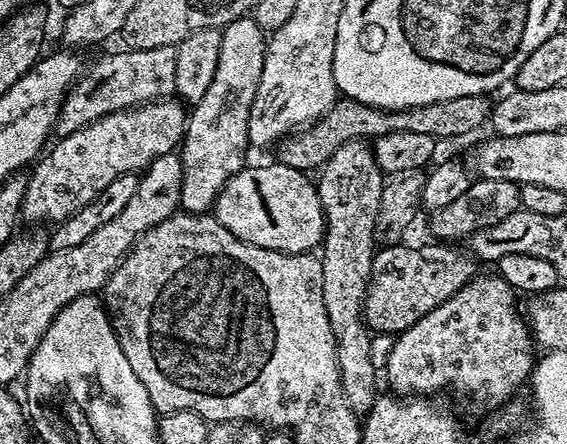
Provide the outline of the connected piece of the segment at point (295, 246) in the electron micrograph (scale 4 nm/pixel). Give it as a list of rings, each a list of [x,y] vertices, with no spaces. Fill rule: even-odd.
[[[272,160],[269,166],[245,165],[222,188],[216,197],[214,216],[234,236],[262,248],[281,250],[284,254],[306,254],[315,251],[324,240],[324,209],[317,183],[307,173]]]

